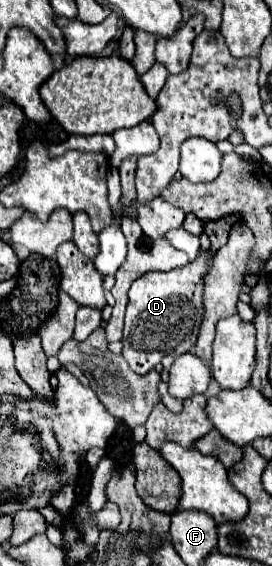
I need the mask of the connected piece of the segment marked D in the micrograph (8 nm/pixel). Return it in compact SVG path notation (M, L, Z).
M211 251L201 253L193 263L165 271L165 273L147 273L139 277L129 291L129 305L127 305L127 315L125 315L125 329L123 329L123 351L121 355L129 363L129 367L145 375L151 371L165 355L183 355L193 349L197 335L199 335L199 325L203 319L203 305L201 305L201 295L203 295L203 277L211 269L213 255Z

